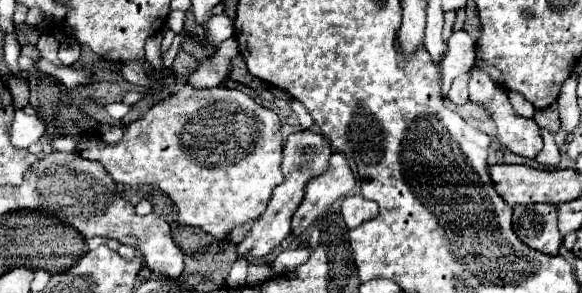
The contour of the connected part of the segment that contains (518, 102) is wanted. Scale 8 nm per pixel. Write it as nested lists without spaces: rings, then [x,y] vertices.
[[[508,92],[508,96],[510,96],[512,106],[518,110],[518,114],[528,116],[528,118],[532,118],[532,116],[534,116],[534,106],[532,106],[532,104],[528,104],[528,100],[524,100],[520,94],[514,94],[514,92]]]

